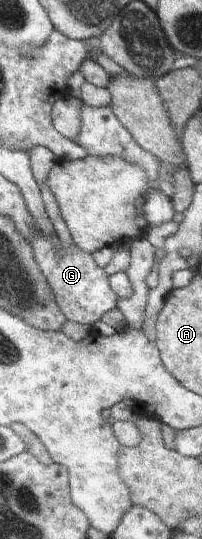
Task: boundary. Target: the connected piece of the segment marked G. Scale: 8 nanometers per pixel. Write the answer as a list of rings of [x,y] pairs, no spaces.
[[[41,230],[33,236],[31,247],[38,268],[51,288],[55,303],[68,321],[92,327],[106,312],[117,308],[118,296],[109,285],[105,267],[99,266],[92,254],[84,252],[76,245],[55,249]]]

